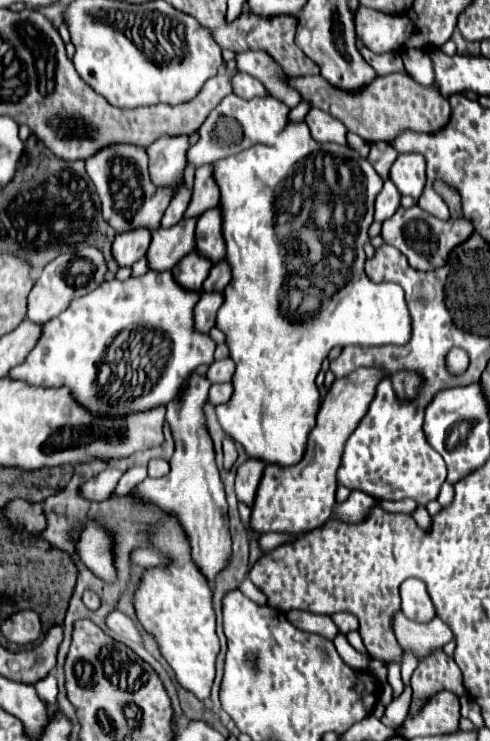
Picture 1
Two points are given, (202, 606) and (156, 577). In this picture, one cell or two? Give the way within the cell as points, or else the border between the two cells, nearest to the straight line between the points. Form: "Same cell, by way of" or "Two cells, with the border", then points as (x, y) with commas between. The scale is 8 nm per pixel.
Same cell, by way of (185, 595)

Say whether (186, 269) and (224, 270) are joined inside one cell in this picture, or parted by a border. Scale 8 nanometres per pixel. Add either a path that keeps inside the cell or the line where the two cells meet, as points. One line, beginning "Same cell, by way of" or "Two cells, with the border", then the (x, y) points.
Two cells, with the border (202, 290), (203, 284), (205, 283), (205, 280), (207, 279), (207, 276), (209, 275), (211, 268), (214, 266), (214, 263)

